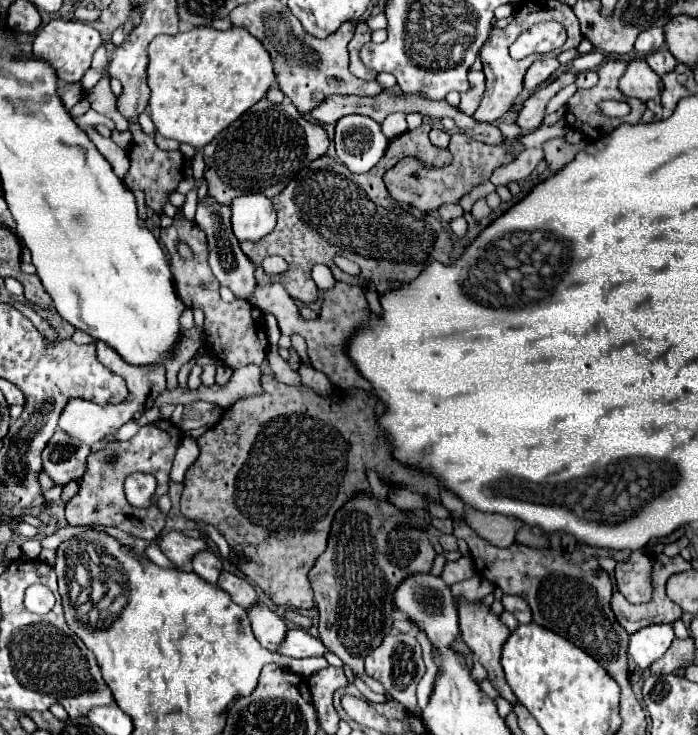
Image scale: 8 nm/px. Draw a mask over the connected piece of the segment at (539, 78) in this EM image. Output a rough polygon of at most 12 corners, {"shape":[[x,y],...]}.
{"shape":[[550,56],[536,60],[524,76],[524,86],[536,90],[558,70]]}

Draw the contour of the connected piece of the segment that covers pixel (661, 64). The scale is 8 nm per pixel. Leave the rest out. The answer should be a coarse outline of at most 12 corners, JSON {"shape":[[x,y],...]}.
{"shape":[[664,44],[646,56],[656,74],[668,74],[676,66],[676,58]]}

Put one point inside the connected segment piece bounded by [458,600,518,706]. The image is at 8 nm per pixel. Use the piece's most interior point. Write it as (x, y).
(482, 632)

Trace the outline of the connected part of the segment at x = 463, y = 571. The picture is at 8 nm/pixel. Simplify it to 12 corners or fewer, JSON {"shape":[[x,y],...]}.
{"shape":[[469,556],[446,561],[441,578],[456,584],[475,575]]}

